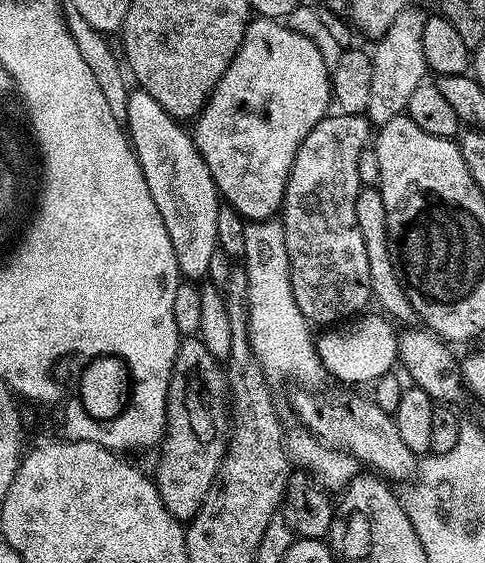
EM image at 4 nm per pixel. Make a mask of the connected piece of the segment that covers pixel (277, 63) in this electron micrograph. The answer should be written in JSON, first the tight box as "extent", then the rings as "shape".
{"extent":[193,16,332,222],"shape":[[[256,16],[248,24],[241,47],[225,75],[221,75],[207,106],[193,121],[195,146],[213,175],[220,198],[248,222],[274,218],[282,210],[287,180],[302,140],[328,115],[332,105],[331,74],[321,51],[282,20]]]}

